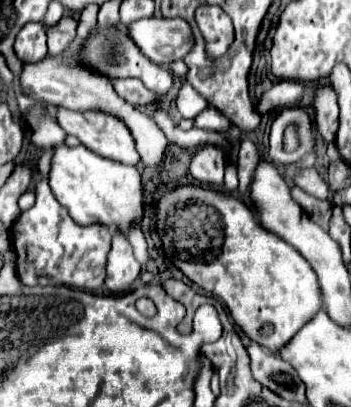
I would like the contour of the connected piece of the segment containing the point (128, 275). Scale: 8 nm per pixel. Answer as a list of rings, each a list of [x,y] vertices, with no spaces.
[[[118,231],[112,237],[112,251],[108,255],[106,271],[106,287],[116,295],[130,291],[140,275],[140,263],[134,259],[132,245],[128,243],[128,239],[122,239]]]

